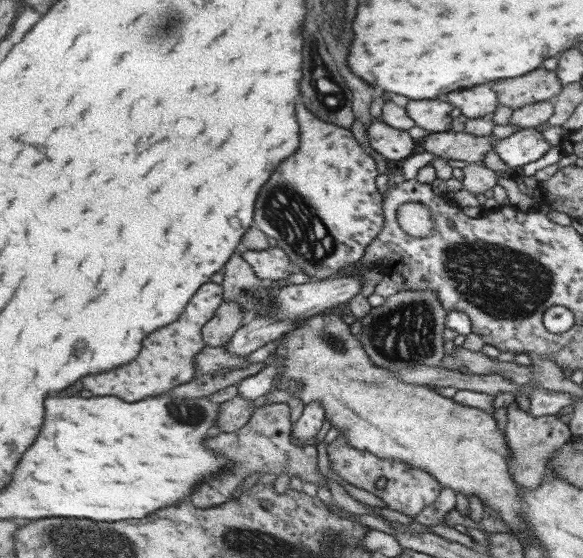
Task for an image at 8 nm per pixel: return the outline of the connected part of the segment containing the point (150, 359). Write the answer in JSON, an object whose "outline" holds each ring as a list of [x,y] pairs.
{"outline":[[[211,282],[203,285],[177,323],[157,329],[157,333],[151,333],[145,339],[137,361],[109,373],[85,376],[81,379],[83,387],[97,397],[115,396],[128,403],[137,403],[146,398],[165,396],[178,385],[193,381],[195,375],[202,373],[196,366],[196,355],[208,346],[204,340],[204,327],[216,316],[222,304],[223,285]]]}

